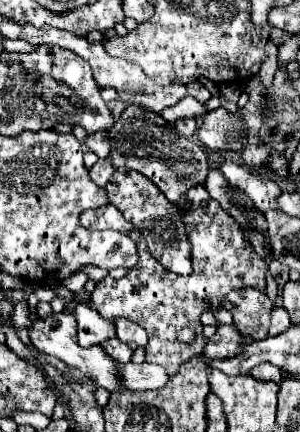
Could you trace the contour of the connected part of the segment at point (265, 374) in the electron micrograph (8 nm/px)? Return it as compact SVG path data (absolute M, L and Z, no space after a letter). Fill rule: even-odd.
M262 363L258 367L254 367L250 371L250 375L254 379L260 379L260 381L274 381L274 383L280 383L282 381L282 371L270 363Z

